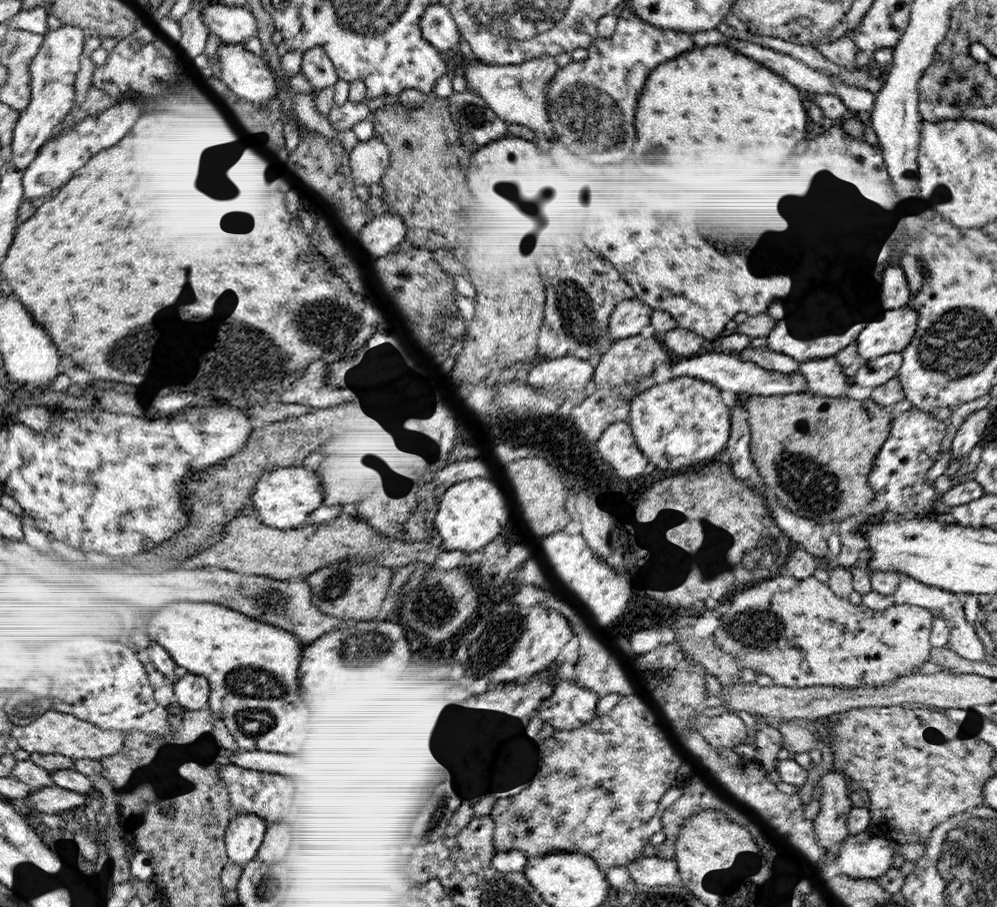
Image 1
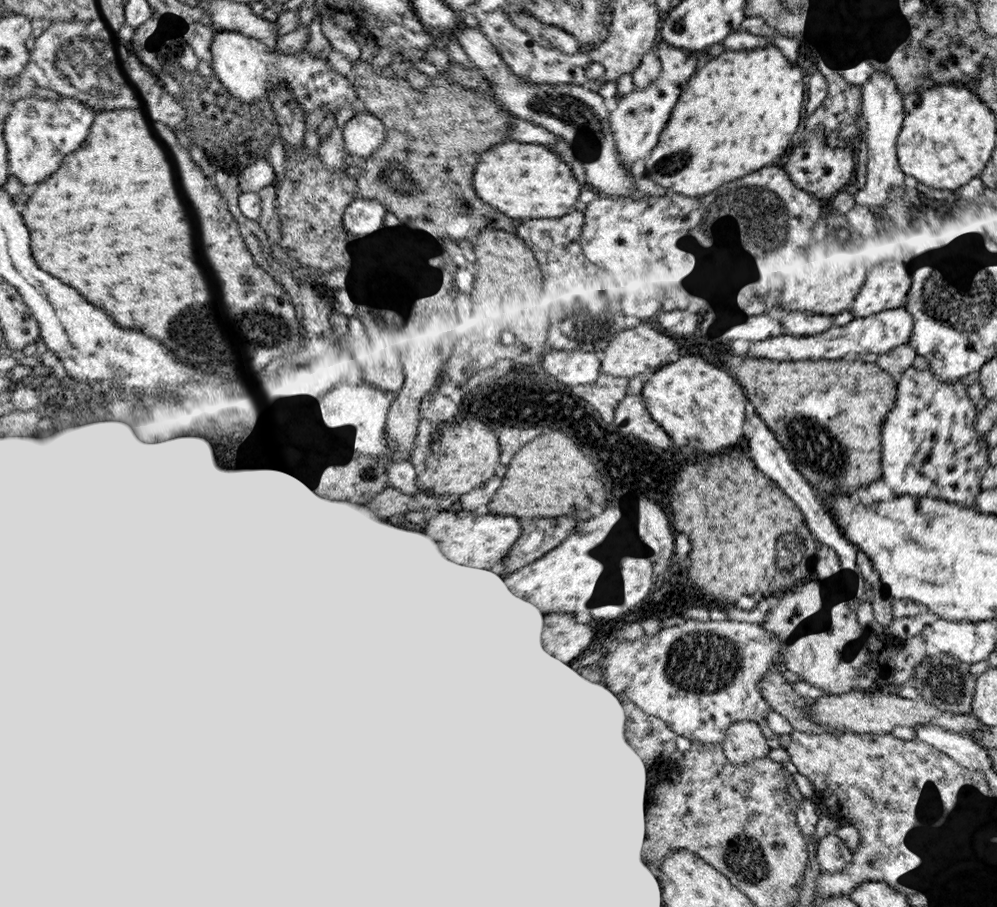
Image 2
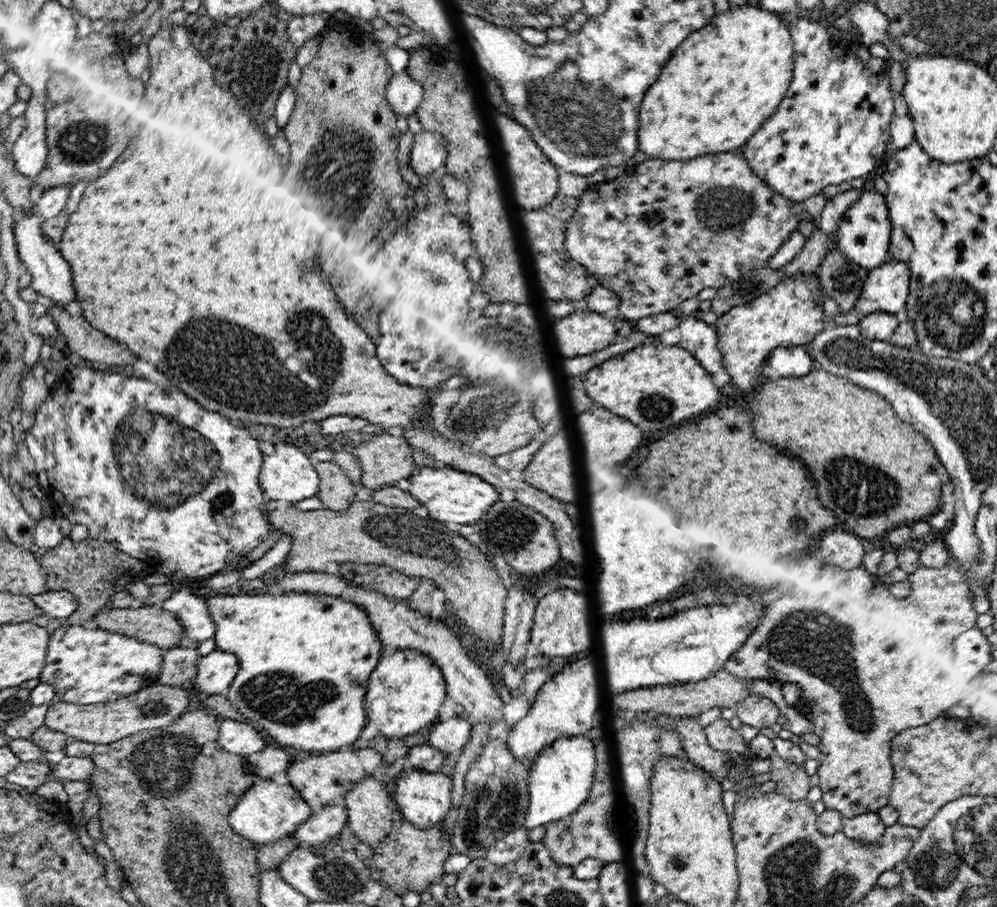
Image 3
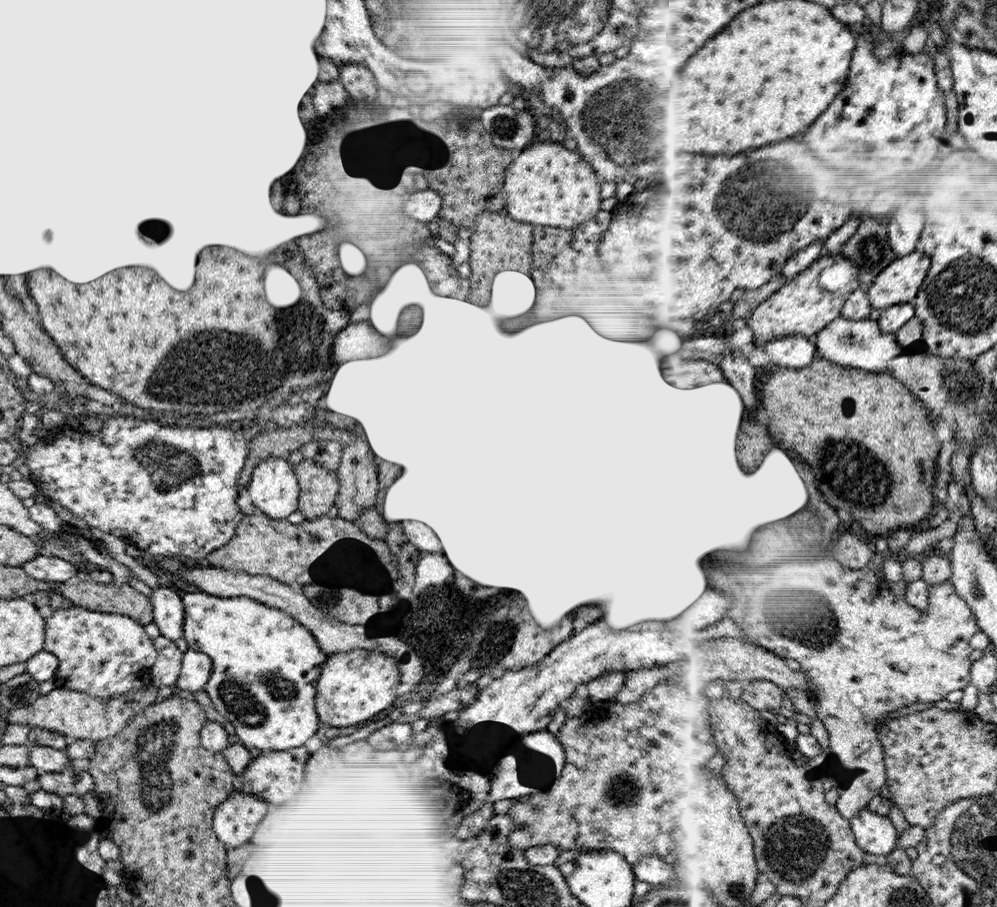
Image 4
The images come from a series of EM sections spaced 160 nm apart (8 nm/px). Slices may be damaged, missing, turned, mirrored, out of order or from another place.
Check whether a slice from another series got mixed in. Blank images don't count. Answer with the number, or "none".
none

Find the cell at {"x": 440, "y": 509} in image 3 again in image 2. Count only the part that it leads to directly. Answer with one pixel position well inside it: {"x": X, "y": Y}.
{"x": 469, "y": 547}

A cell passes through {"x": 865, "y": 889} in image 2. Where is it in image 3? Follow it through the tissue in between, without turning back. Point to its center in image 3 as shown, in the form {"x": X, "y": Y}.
{"x": 867, "y": 827}

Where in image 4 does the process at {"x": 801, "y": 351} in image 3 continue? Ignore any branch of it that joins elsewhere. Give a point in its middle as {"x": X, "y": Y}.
{"x": 789, "y": 352}

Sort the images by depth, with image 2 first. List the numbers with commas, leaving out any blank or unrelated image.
2, 1, 4, 3

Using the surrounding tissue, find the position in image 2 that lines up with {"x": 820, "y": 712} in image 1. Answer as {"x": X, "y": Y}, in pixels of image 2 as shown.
{"x": 833, "y": 731}

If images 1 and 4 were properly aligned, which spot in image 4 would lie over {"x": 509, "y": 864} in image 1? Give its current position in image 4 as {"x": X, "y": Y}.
{"x": 535, "y": 864}

